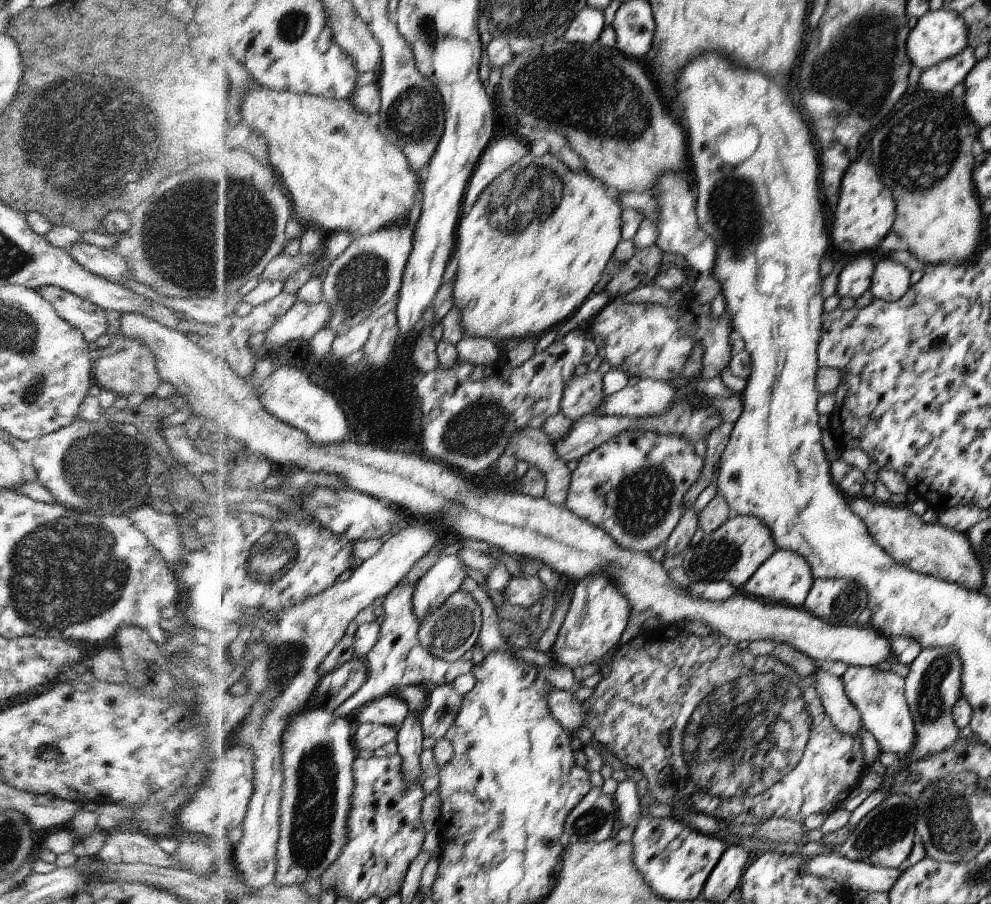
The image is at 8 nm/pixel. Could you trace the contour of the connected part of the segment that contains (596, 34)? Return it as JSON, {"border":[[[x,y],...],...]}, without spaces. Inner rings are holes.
{"border":[[[586,6],[568,27],[566,40],[589,45],[600,40],[604,28],[604,11]]]}

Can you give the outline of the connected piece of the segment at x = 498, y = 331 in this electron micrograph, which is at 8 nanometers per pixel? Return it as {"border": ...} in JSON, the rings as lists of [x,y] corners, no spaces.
{"border":[[[526,153],[518,164],[512,168],[507,168],[506,172],[501,172],[500,176],[482,192],[478,202],[474,203],[471,211],[460,221],[457,231],[457,248],[453,265],[457,268],[455,275],[455,287],[453,290],[454,307],[461,309],[462,324],[466,337],[490,339],[494,344],[510,339],[525,340],[530,338],[540,338],[550,328],[556,328],[570,318],[586,298],[590,298],[590,292],[594,286],[600,282],[602,272],[606,270],[606,264],[613,258],[612,252],[620,242],[620,210],[619,200],[612,197],[603,181],[596,177],[584,176],[584,174],[568,170],[566,164],[562,164],[558,158],[546,153],[542,156],[530,155]]]}

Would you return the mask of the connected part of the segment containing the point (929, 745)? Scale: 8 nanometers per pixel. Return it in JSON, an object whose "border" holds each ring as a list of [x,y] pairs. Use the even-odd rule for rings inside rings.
{"border":[[[924,647],[909,665],[910,671],[905,678],[905,697],[915,722],[915,741],[909,755],[898,759],[892,770],[905,769],[913,761],[942,752],[960,738],[960,729],[953,719],[953,706],[963,696],[963,662],[960,655],[948,647]]]}

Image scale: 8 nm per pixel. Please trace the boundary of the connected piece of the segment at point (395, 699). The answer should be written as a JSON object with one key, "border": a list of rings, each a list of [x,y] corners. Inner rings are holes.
{"border":[[[389,695],[369,701],[356,714],[356,723],[376,723],[397,729],[403,727],[410,714],[410,704],[402,697]]]}

